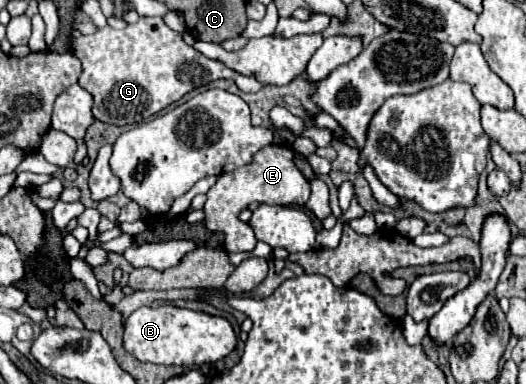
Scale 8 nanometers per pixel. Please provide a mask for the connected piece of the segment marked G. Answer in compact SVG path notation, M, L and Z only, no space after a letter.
M139 17L139 21L135 25L127 25L125 29L119 29L119 31L105 25L105 27L97 29L95 33L89 33L89 35L81 33L73 25L69 43L71 43L73 55L83 65L79 85L93 95L93 117L97 121L103 121L109 125L125 127L125 125L141 123L143 119L159 113L167 105L179 101L191 89L195 89L199 85L207 85L209 81L215 81L215 79L233 79L243 93L253 93L253 91L259 91L263 87L255 77L239 75L239 73L231 71L229 67L225 67L223 63L213 61L213 59L205 57L203 53L199 53L197 49L193 49L191 45L187 45L183 39L183 33L173 31L163 21L163 17Z

